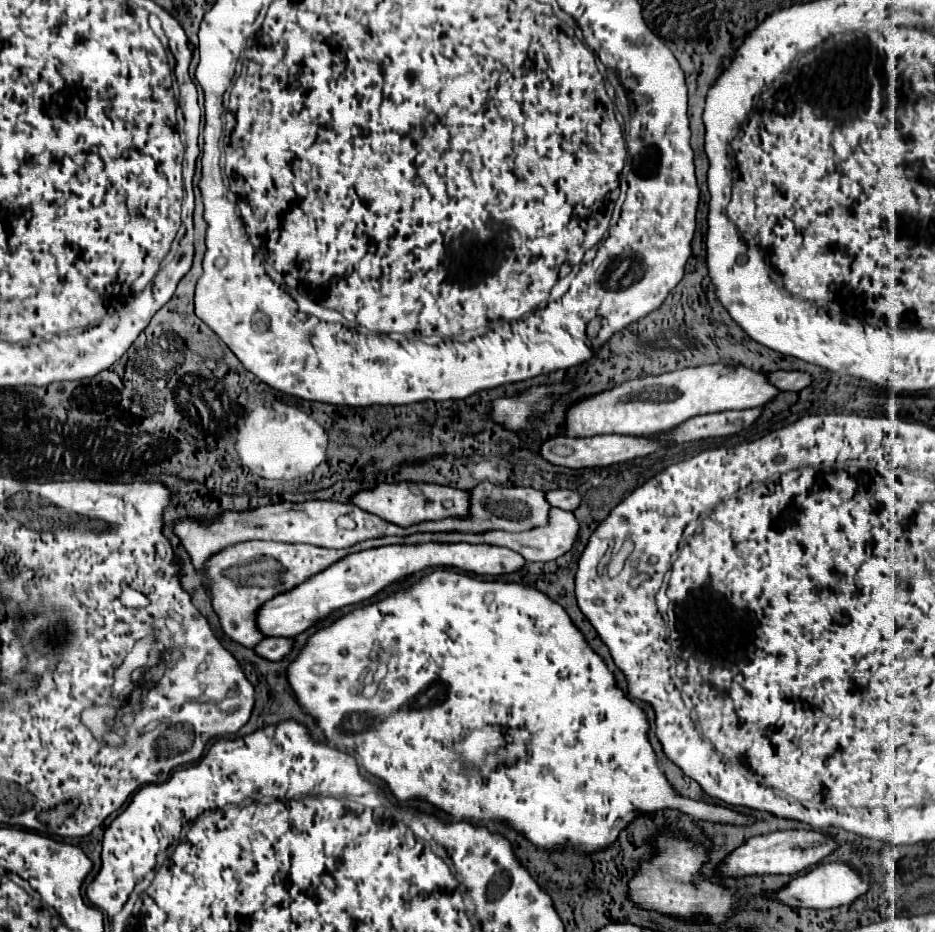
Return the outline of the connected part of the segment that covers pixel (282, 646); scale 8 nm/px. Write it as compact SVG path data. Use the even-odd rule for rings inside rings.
M266 638L254 648L254 652L266 660L282 660L294 648L292 638Z

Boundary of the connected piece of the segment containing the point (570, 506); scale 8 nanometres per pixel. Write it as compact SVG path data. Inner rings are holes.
M550 490L550 492L546 492L546 498L556 508L570 510L570 512L574 512L582 504L582 496L572 490Z

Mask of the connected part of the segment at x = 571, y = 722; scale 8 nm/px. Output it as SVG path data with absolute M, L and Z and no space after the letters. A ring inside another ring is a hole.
M436 570L436 572L432 572L432 574L428 574L428 576L424 576L424 578L420 578L416 584L412 584L412 588L408 588L408 590L400 590L400 592L396 592L394 596L390 596L390 598L386 598L386 600L382 600L382 602L376 602L376 604L370 604L370 606L366 606L366 608L358 608L358 610L354 610L354 612L350 612L350 614L346 614L344 618L340 618L338 622L334 622L332 626L328 626L328 628L320 628L310 640L308 640L308 644L306 644L306 648L300 652L300 656L288 666L288 682L290 682L290 686L292 686L292 690L294 690L294 694L296 694L296 698L298 698L298 702L306 708L306 712L308 714L312 714L314 718L316 718L316 722L318 722L318 726L324 730L324 740L326 740L326 744L330 744L330 746L334 746L334 748L342 748L342 750L356 750L358 752L358 758L360 758L360 762L364 764L364 768L368 770L368 772L372 772L374 776L378 776L378 778L382 778L386 784L388 784L388 788L392 790L392 794L398 798L398 800L410 800L410 796L414 796L414 798L426 798L430 804L434 804L434 806L438 806L438 808L442 808L444 812L450 816L454 820L462 820L462 818L470 818L471 821L474 822L482 822L487 823L489 821L498 821L500 818L502 820L508 820L512 826L518 826L518 830L534 844L534 846L538 846L538 848L548 848L548 850L560 850L560 848L564 848L564 846L568 846L568 842L570 842L570 846L574 846L574 848L578 848L580 852L596 852L596 850L602 850L602 848L606 848L608 844L612 844L616 838L618 838L618 834L620 834L620 830L622 828L626 828L626 824L632 820L632 818L636 818L640 812L656 812L656 810L660 810L660 808L674 808L674 810L680 810L680 812L686 812L686 814L690 814L692 818L696 818L696 820L708 820L708 822L722 822L722 824L734 824L734 826L750 826L750 824L754 824L756 820L750 816L750 814L742 814L742 812L736 812L736 810L732 810L732 808L726 808L726 806L714 806L714 804L706 804L706 802L694 802L694 800L690 800L690 798L682 798L682 796L678 796L676 792L674 792L674 788L668 784L668 780L664 778L664 774L662 774L662 770L658 768L658 764L656 764L656 758L654 758L654 750L652 750L652 746L650 746L650 742L648 742L648 736L646 736L646 732L648 732L648 722L646 722L646 714L630 700L630 698L626 698L624 694L622 694L622 690L616 686L616 678L614 678L614 674L606 668L606 664L604 664L604 660L588 646L588 642L584 640L584 636L580 634L580 630L570 622L570 618L568 618L568 614L564 612L564 608L560 606L560 604L556 604L556 602L552 602L550 598L546 598L542 592L538 592L538 590L534 590L534 588L528 588L528 586L524 586L524 584L508 584L508 582L484 582L484 580L480 580L480 578L474 578L474 576L468 576L468 574L458 574L458 572L452 572L452 570ZM374 646L380 646L380 648L384 648L384 650L388 650L392 656L390 656L390 668L388 668L388 674L386 674L386 678L384 678L384 682L380 684L380 692L378 692L378 696L374 696L374 698L366 698L366 696L362 696L362 692L356 688L356 684L362 680L362 676L364 676L364 672L370 668L370 664L372 664L372 658L370 658L370 648L374 648ZM490 724L496 724L496 726L500 726L500 730L502 730L502 734L506 736L506 742L504 742L504 746L500 748L500 752L498 752L498 762L496 762L496 766L488 772L488 778L484 778L482 776L482 768L478 766L478 764L472 764L472 762L468 762L462 754L458 754L456 750L454 750L454 742L458 742L460 738L464 738L464 736L468 736L470 732L474 732L474 730L480 730L480 728L484 728L484 726L490 726Z

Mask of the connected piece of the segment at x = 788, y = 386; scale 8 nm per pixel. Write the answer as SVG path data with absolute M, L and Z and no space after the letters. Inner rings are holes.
M772 372L768 378L776 388L790 392L800 392L812 382L812 376L808 372Z

